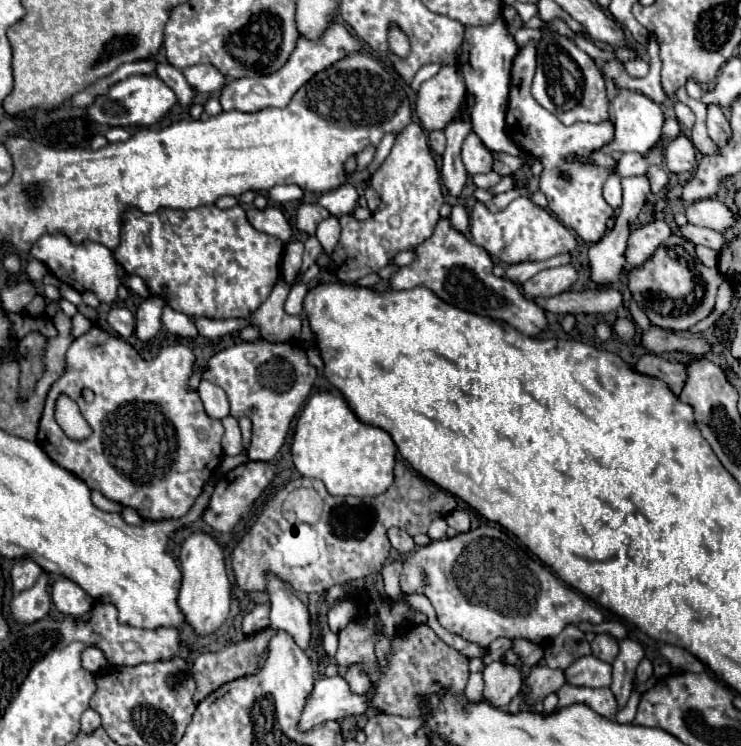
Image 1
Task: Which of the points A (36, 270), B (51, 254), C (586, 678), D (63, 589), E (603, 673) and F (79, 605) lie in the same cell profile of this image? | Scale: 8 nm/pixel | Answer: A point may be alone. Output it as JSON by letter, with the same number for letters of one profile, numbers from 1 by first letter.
{"A":1,"B":2,"C":3,"D":4,"E":3,"F":4}

